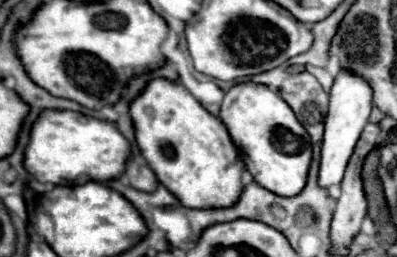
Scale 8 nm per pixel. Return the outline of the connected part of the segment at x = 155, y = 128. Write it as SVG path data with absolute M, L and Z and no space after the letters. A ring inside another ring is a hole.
M164 78L148 82L130 114L134 120L136 142L150 168L186 208L230 208L238 202L244 182L244 160L240 158L224 122L212 116L202 104L182 86ZM170 146L170 158L168 158Z

